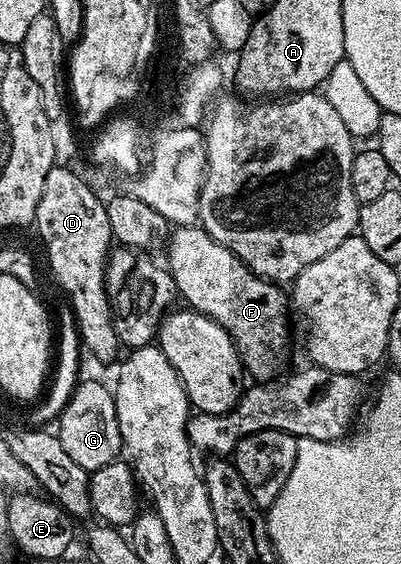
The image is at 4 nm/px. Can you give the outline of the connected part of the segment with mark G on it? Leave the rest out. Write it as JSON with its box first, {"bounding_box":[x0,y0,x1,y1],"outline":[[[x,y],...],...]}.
{"bounding_box":[58,382,123,472],"outline":[[[84,382],[75,387],[71,398],[58,417],[58,437],[62,448],[89,472],[117,461],[121,457],[123,438],[119,434],[113,391],[100,382]]]}

